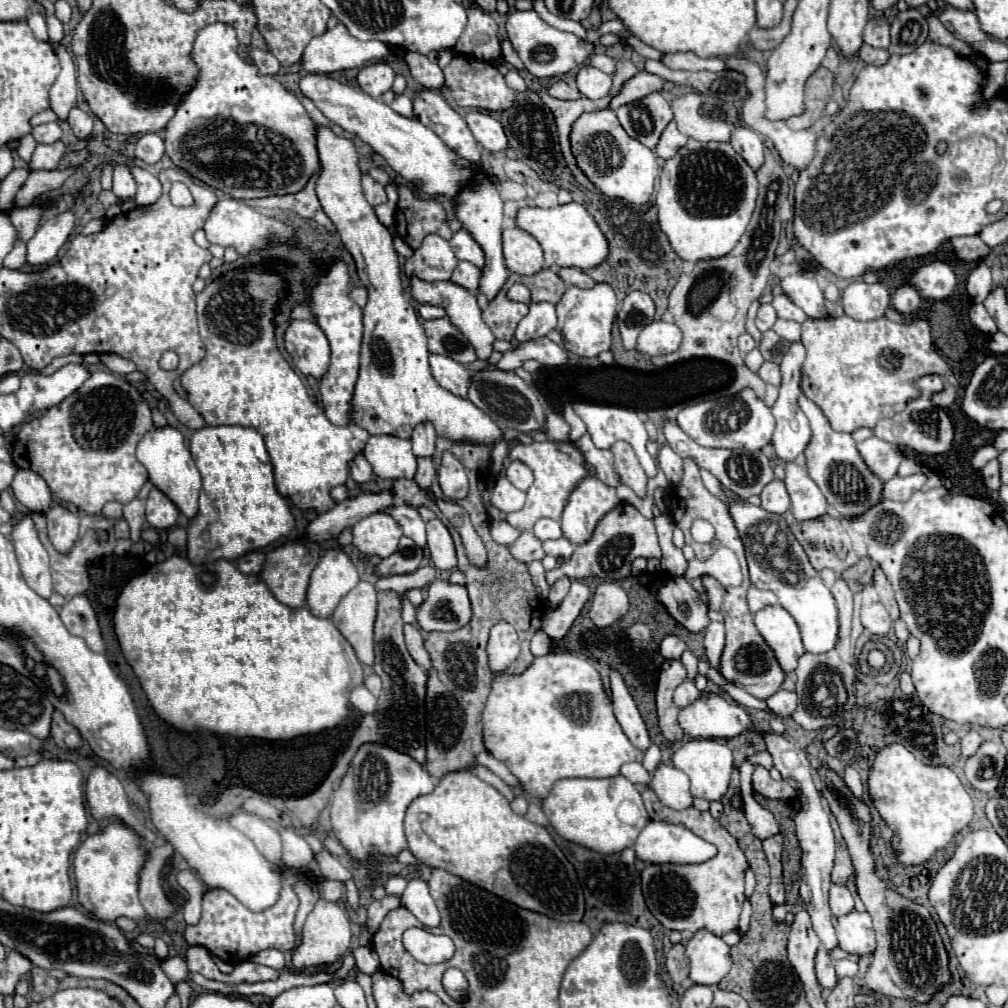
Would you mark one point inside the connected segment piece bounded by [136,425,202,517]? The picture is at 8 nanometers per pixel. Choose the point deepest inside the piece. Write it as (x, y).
(162, 451)

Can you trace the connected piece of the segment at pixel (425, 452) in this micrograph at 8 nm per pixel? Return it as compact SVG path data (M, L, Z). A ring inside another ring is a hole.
M424 421L418 423L412 431L412 451L416 457L432 457L434 455L434 443L436 443L436 431L434 425Z

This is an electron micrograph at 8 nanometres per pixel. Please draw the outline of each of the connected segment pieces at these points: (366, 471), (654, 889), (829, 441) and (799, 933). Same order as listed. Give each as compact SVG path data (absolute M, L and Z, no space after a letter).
M358 453L358 455L354 457L354 461L350 463L350 475L352 475L352 479L354 479L356 483L366 483L366 481L370 481L370 477L372 477L372 467L370 467L370 463L364 459L362 453Z
M634 783L634 785L640 797L644 799L650 819L684 825L694 835L716 845L718 849L716 857L704 863L698 863L698 865L674 865L674 863L646 865L640 873L640 879L642 879L642 893L644 893L646 905L652 911L652 915L666 929L676 929L676 931L686 929L686 931L696 933L698 929L708 929L720 937L730 931L736 931L742 903L744 903L744 871L746 871L746 857L740 851L736 839L708 811L698 811L694 807L688 807L684 811L674 811L662 805L656 793L648 785L644 783Z
M800 395L798 405L802 413L808 417L810 427L812 427L812 441L806 447L806 465L808 465L808 475L812 481L820 487L824 493L828 505L834 507L840 519L854 519L864 515L870 507L878 505L882 501L882 489L884 481L878 479L864 463L856 449L856 441L852 439L850 433L838 433L830 427L828 419L820 411L820 407L810 401L808 397Z
M798 911L796 919L792 923L790 939L788 939L788 959L792 967L796 969L800 981L804 983L806 999L810 1001L824 1001L820 997L820 983L816 981L814 973L814 957L820 949L820 939L812 929L810 915L806 911Z

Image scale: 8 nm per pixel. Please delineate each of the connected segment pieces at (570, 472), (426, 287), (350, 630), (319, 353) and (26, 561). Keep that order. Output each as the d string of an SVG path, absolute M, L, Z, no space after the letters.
M552 441L534 443L534 445L532 443L530 445L518 445L510 451L510 457L526 463L534 471L534 485L528 489L526 505L520 511L508 513L506 521L518 531L528 531L542 517L560 519L564 503L566 503L566 495L576 487L578 479L582 479L586 475L584 457L576 449L576 445L572 445L572 443L552 443Z
M410 277L410 285L412 285L412 295L414 295L414 299L416 299L418 303L440 305L440 307L446 309L450 321L452 321L452 323L462 331L462 335L474 345L478 359L488 359L488 357L490 357L492 345L494 345L496 339L494 339L490 327L482 321L482 311L480 311L478 303L476 303L476 297L474 297L468 289L464 289L464 287L460 287L460 285L452 283L452 281L434 281L434 283L428 283L428 281L422 281L422 279L418 279L418 277Z
M360 581L332 613L334 625L364 665L374 663L374 615L376 589L366 581Z
M292 321L284 341L292 363L306 377L322 379L326 375L330 367L330 343L316 323Z
M24 517L12 531L10 541L16 549L20 571L32 591L40 597L48 599L52 595L52 579L50 579L50 565L48 553L42 547L34 523L30 517Z

